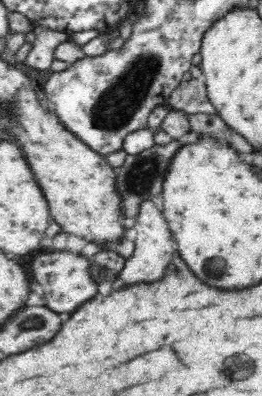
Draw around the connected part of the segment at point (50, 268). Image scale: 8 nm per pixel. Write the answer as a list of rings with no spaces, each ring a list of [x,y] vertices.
[[[51,250],[41,251],[37,258],[31,262],[33,278],[41,284],[46,306],[49,310],[61,314],[61,312],[75,312],[83,302],[91,300],[98,293],[98,284],[89,275],[90,259],[71,251]]]

